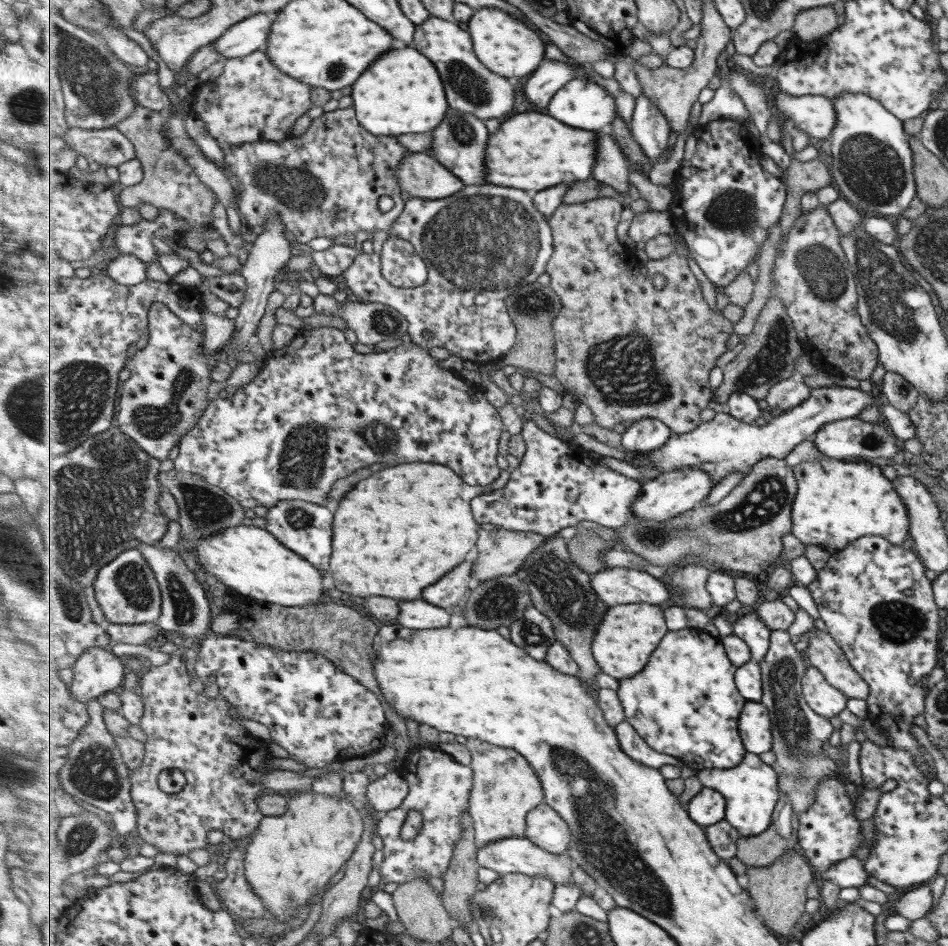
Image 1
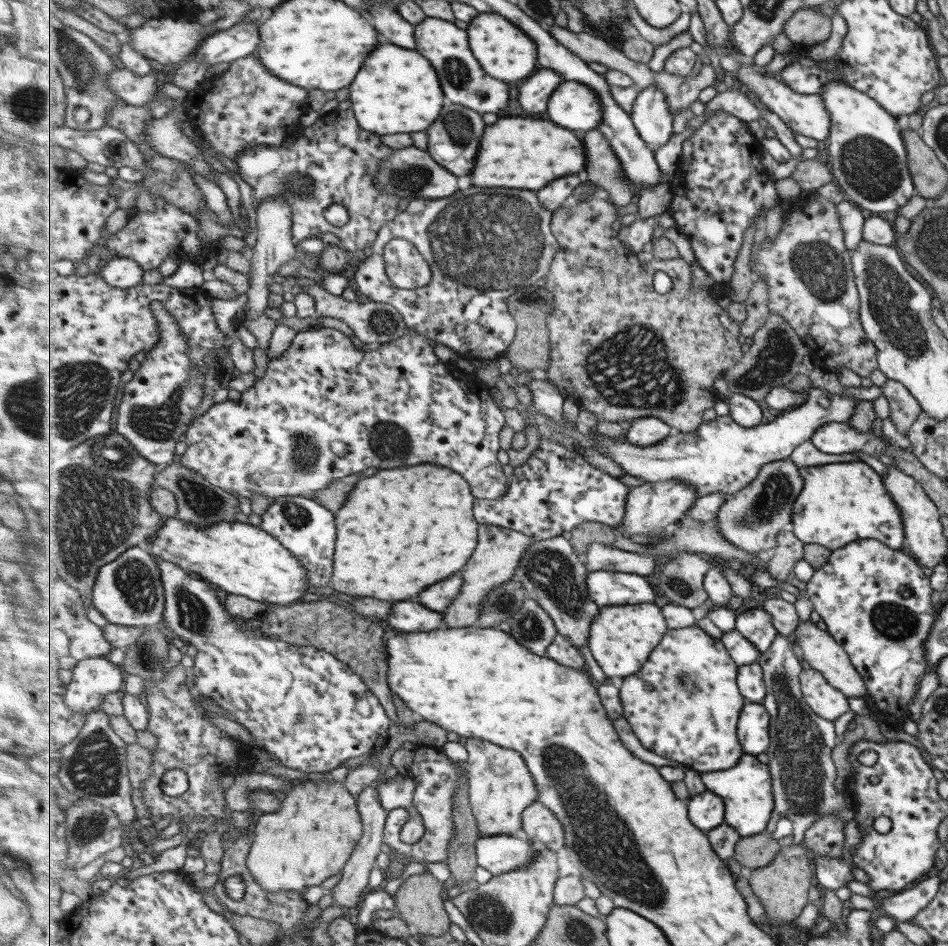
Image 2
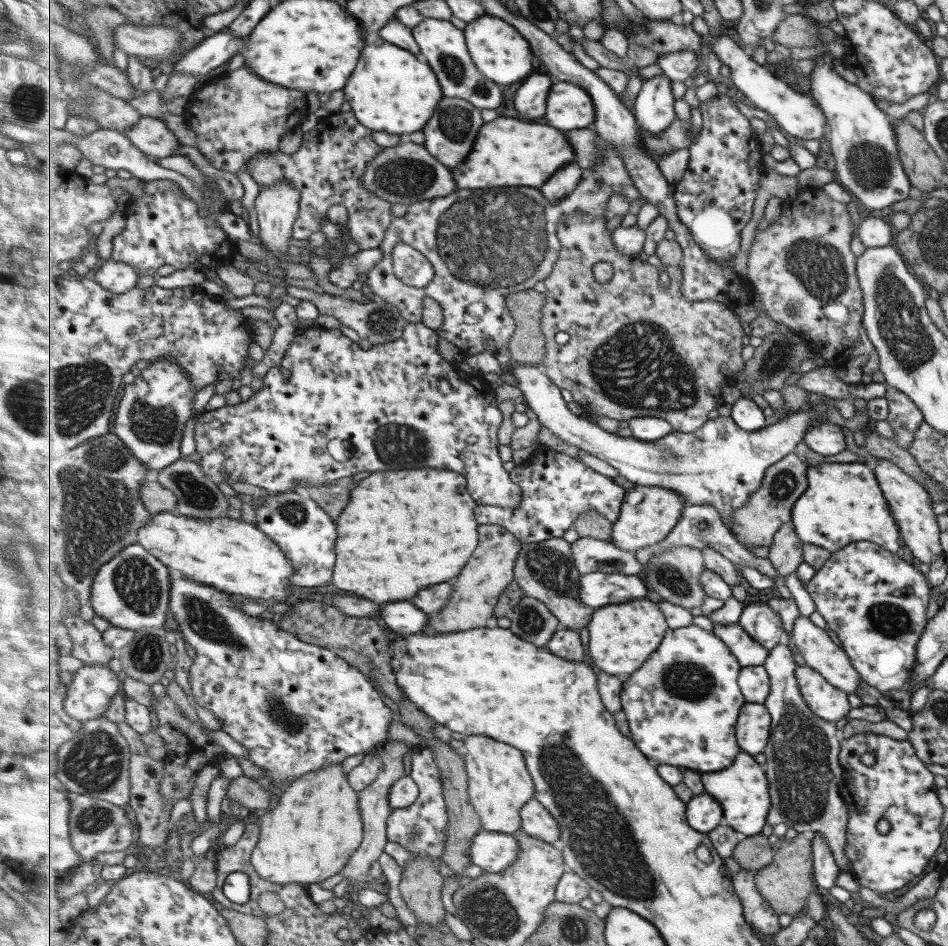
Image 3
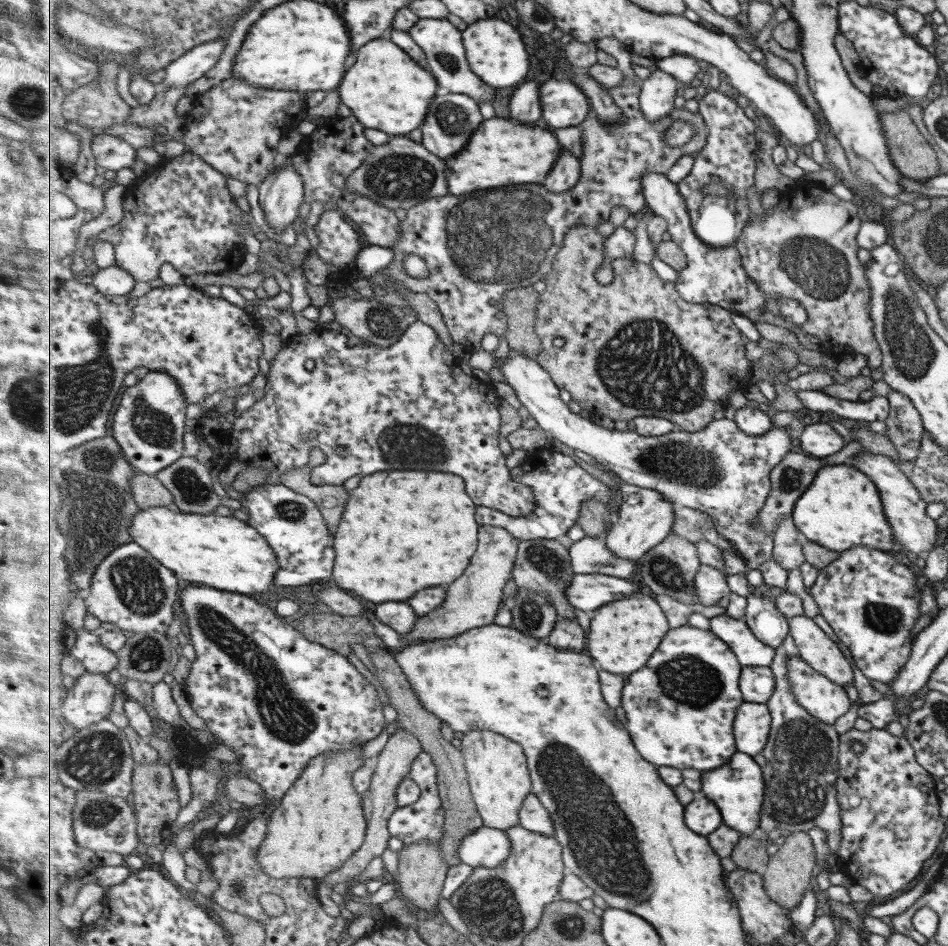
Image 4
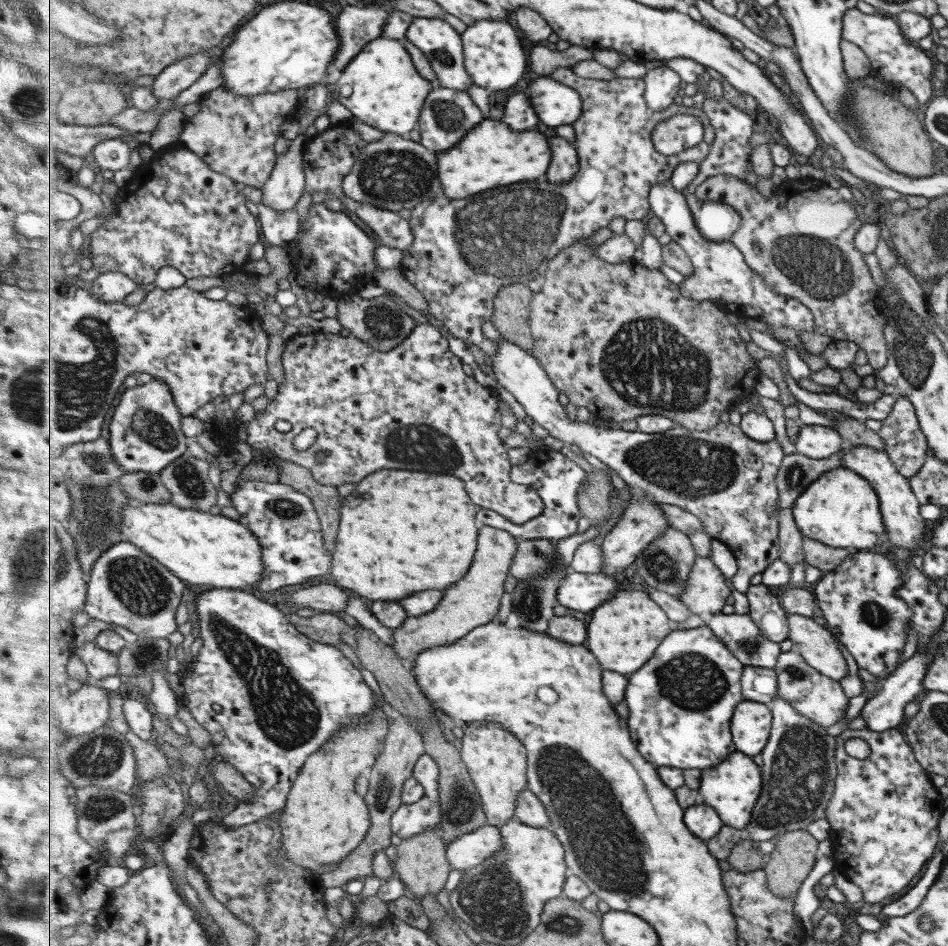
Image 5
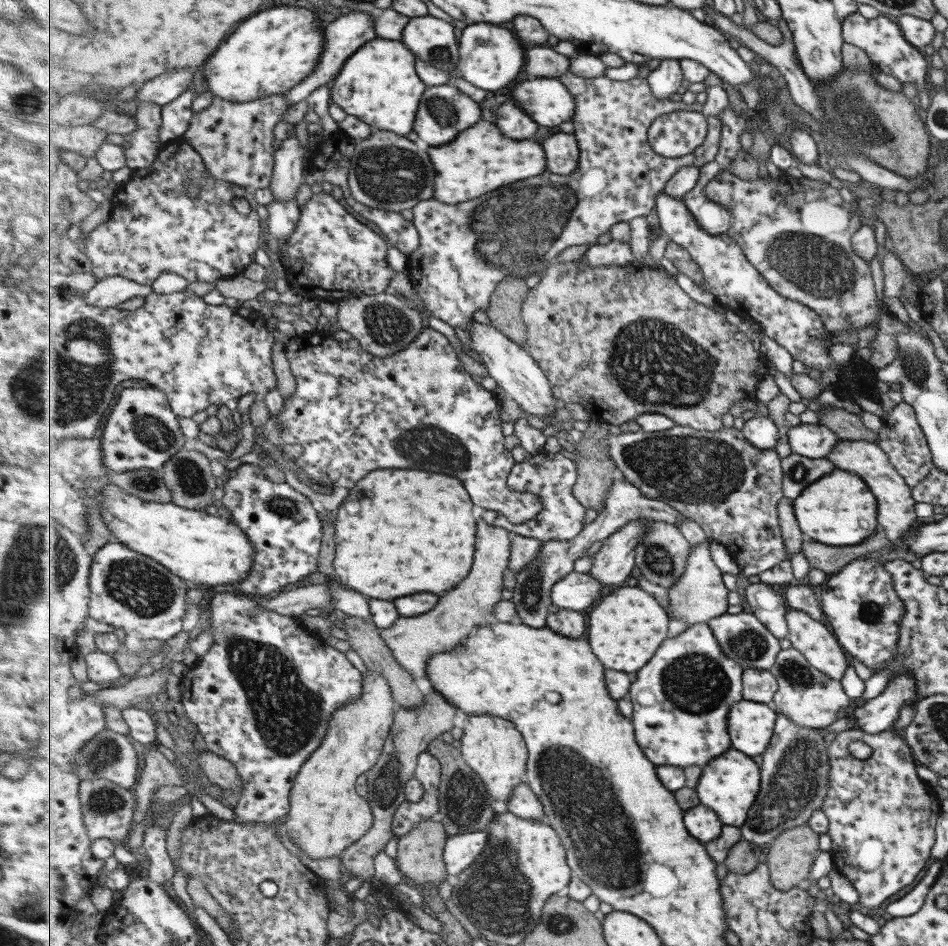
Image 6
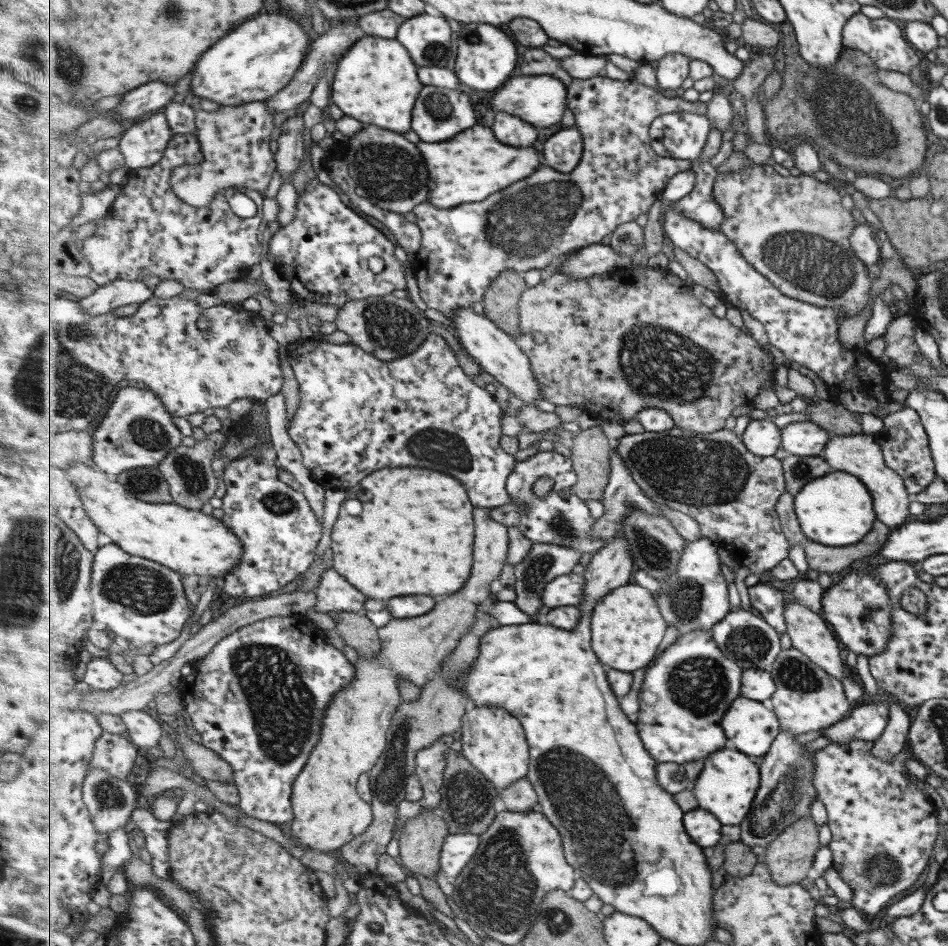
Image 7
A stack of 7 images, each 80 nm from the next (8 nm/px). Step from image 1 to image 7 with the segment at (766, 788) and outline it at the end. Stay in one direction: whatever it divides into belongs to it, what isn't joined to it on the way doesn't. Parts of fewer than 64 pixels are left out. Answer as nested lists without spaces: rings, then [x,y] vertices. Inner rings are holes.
[[[719,750],[719,754],[711,754],[701,776],[695,782],[695,796],[701,808],[711,810],[722,825],[741,825],[753,809],[755,792],[762,784],[759,768],[751,762],[749,756],[739,750]]]

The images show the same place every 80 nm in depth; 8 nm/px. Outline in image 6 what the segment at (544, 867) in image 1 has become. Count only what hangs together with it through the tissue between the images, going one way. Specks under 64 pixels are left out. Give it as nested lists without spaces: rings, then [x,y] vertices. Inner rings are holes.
[[[471,832],[449,836],[446,848],[443,849],[443,862],[447,865],[447,874],[456,877],[485,850],[488,843],[488,832]]]

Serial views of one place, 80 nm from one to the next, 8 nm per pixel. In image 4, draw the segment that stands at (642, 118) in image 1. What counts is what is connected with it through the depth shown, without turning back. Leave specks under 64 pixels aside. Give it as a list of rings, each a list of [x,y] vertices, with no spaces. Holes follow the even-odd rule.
[[[657,67],[649,78],[643,80],[641,106],[652,123],[673,112],[680,85],[681,82],[672,74]]]

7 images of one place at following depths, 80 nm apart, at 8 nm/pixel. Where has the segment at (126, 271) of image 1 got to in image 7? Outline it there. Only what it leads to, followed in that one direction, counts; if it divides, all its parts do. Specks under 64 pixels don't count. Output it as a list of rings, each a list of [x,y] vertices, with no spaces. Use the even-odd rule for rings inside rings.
[[[115,280],[100,286],[95,294],[79,299],[87,314],[107,314],[127,304],[147,302],[154,295],[154,290],[143,281]]]

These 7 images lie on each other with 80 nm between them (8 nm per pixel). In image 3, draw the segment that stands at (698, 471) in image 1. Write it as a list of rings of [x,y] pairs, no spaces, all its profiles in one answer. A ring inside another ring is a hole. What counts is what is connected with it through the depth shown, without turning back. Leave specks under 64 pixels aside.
[[[635,485],[628,489],[620,517],[613,523],[612,543],[621,550],[637,552],[651,544],[665,540],[677,526],[681,512],[686,508],[686,499],[677,490],[663,486]]]

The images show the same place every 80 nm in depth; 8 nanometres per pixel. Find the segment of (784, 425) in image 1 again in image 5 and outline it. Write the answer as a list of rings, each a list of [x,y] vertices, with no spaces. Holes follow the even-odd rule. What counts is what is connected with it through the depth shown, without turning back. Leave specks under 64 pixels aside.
[[[504,337],[503,340],[497,341],[497,345],[497,352],[493,356],[489,356],[494,378],[524,407],[526,414],[531,418],[534,418],[535,423],[547,429],[551,436],[563,441],[567,444],[567,446],[574,443],[581,448],[582,452],[587,452],[601,460],[601,462],[616,471],[617,474],[619,474],[619,477],[621,477],[621,479],[625,481],[628,486],[635,489],[640,489],[641,491],[646,491],[646,494],[649,494],[656,502],[681,507],[683,510],[699,517],[704,522],[706,532],[708,532],[713,539],[719,539],[721,542],[724,542],[733,551],[733,554],[737,556],[739,570],[738,573],[731,578],[733,580],[733,586],[735,589],[746,594],[748,588],[751,586],[751,578],[753,578],[753,575],[764,574],[768,570],[768,567],[772,566],[772,564],[780,558],[782,551],[779,540],[780,519],[777,516],[777,511],[779,510],[778,500],[780,497],[778,475],[780,466],[782,465],[783,459],[786,457],[786,455],[785,452],[783,452],[783,448],[779,447],[781,446],[781,443],[778,440],[772,440],[771,442],[757,442],[755,439],[751,438],[750,435],[747,435],[741,426],[735,426],[735,424],[731,424],[729,422],[720,422],[714,429],[705,431],[688,430],[683,426],[676,426],[675,428],[672,428],[664,433],[647,434],[639,430],[627,431],[622,429],[614,430],[611,428],[604,429],[603,427],[595,427],[591,419],[587,422],[569,420],[569,416],[567,416],[565,413],[563,404],[559,402],[559,389],[557,386],[555,386],[555,383],[551,380],[550,375],[547,374],[547,371],[543,368],[542,363],[538,361],[538,358],[535,358],[531,352],[527,352],[523,347],[519,347],[514,343],[509,342]]]

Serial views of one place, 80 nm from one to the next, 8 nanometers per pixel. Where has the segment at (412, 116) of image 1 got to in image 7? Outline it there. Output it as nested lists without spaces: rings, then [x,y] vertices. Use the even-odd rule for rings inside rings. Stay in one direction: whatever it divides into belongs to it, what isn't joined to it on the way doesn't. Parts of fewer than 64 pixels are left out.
[[[363,36],[337,66],[332,84],[332,102],[338,108],[367,124],[398,133],[411,130],[411,116],[419,92],[425,88],[419,80],[418,66],[411,60],[406,46],[398,39]]]

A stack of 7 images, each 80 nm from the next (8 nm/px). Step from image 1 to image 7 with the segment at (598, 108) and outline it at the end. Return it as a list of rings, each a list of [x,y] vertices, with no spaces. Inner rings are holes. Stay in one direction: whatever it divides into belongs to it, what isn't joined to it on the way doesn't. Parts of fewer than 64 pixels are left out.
[[[551,74],[520,75],[511,77],[505,85],[495,90],[490,104],[495,112],[506,112],[530,122],[533,126],[547,128],[563,120],[565,108],[569,106],[568,88]]]

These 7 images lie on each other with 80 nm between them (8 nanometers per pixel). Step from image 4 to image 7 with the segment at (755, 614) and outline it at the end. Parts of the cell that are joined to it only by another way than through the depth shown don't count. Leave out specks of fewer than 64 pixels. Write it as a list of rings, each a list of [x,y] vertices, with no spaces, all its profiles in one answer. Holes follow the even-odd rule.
[[[763,581],[748,587],[747,590],[753,608],[780,634],[787,632],[785,607],[788,595]]]

